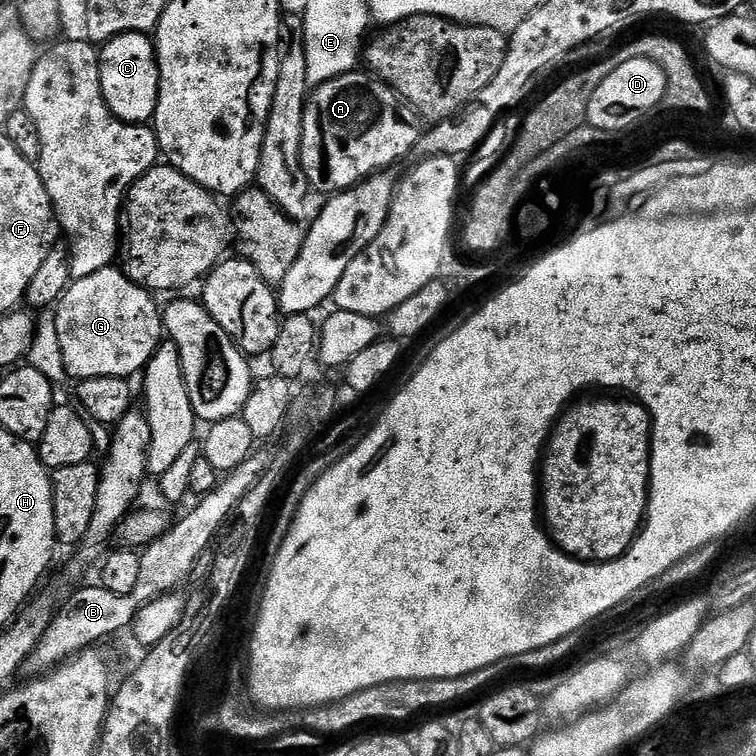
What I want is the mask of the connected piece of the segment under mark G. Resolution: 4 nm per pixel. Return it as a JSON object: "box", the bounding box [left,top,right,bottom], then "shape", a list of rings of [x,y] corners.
{"box":[55,266,162,381],"shape":[[[113,266],[98,270],[98,274],[90,274],[81,280],[73,279],[64,291],[64,297],[60,303],[55,305],[56,324],[58,330],[59,345],[62,346],[62,355],[65,359],[65,370],[73,381],[89,380],[90,378],[110,378],[111,376],[123,376],[132,378],[132,375],[143,373],[144,367],[150,362],[150,358],[156,353],[156,347],[162,342],[162,308],[156,305],[157,297],[149,292],[147,288],[139,288],[128,276],[128,273],[119,267]]]}

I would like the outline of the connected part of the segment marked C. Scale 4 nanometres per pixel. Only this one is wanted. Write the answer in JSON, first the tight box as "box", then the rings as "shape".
{"box":[99,32,160,125],"shape":[[[127,32],[99,49],[100,85],[106,106],[123,124],[147,125],[155,117],[160,93],[156,45],[143,32]]]}

